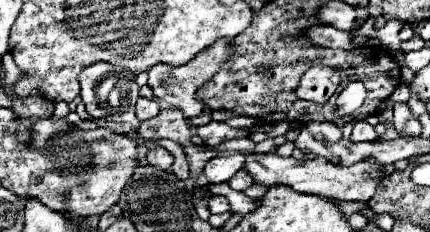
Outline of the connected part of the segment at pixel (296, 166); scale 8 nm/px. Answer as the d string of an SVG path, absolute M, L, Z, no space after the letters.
M272 152L266 154L248 154L246 156L246 166L244 170L254 178L256 184L262 186L274 186L274 184L286 184L292 186L296 192L304 194L318 194L334 200L370 200L374 196L376 184L382 180L382 164L378 162L358 162L354 166L340 166L340 164L330 164L324 158L314 158L314 160L298 160L294 156L284 158Z

